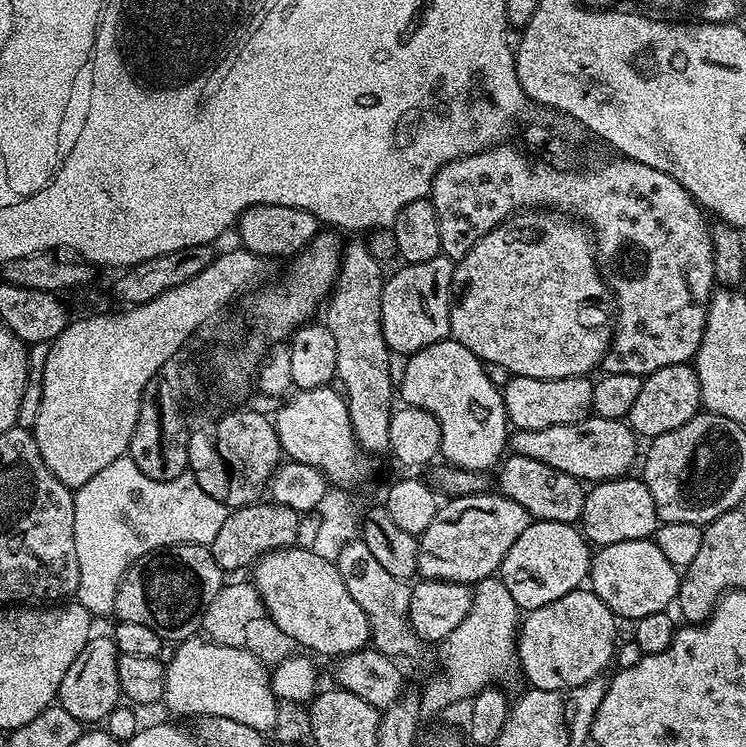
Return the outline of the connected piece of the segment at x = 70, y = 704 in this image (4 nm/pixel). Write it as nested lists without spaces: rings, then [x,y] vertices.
[[[93,635],[92,639],[82,646],[82,654],[74,658],[70,670],[66,670],[66,678],[62,678],[59,707],[66,710],[66,714],[74,714],[74,718],[81,725],[92,726],[95,720],[104,722],[110,712],[121,703],[122,693],[118,682],[118,662],[120,653],[116,651],[116,641],[111,635]]]

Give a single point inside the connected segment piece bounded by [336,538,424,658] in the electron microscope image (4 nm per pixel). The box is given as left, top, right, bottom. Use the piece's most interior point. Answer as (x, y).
(385, 600)

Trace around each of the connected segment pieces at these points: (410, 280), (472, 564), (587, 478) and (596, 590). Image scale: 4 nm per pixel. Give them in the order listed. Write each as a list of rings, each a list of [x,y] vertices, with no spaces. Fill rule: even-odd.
[[[441,254],[430,262],[404,264],[384,281],[382,290],[382,330],[389,349],[401,357],[422,350],[450,336],[453,261]]]
[[[485,490],[473,496],[457,496],[447,502],[441,503],[440,509],[434,514],[434,522],[430,522],[430,526],[426,526],[426,530],[418,538],[420,545],[417,573],[426,580],[445,580],[469,586],[476,586],[488,577],[495,577],[506,554],[510,554],[510,546],[518,542],[522,530],[526,530],[526,526],[532,523],[531,514],[525,507],[518,506],[514,498],[506,498],[496,490]]]
[[[589,414],[585,420],[570,422],[567,426],[546,426],[546,430],[515,429],[510,436],[510,448],[515,455],[534,458],[570,474],[581,482],[617,480],[633,471],[632,463],[637,463],[636,443],[638,437],[624,420],[611,420]]]
[[[652,538],[603,545],[593,555],[592,568],[588,572],[590,591],[611,610],[613,616],[629,622],[646,618],[646,614],[671,609],[680,589],[680,578],[681,573],[666,559],[666,554],[658,550]]]

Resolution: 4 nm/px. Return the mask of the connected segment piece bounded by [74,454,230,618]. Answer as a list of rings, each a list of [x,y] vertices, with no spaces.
[[[120,456],[106,470],[98,470],[90,482],[74,492],[74,544],[78,554],[80,581],[76,587],[75,599],[93,617],[100,618],[116,607],[116,595],[121,578],[126,570],[138,558],[160,548],[169,548],[175,544],[202,544],[210,546],[214,542],[222,522],[226,522],[230,508],[214,498],[198,484],[192,474],[185,474],[173,480],[155,480],[146,478],[138,466],[134,466],[132,457]]]

